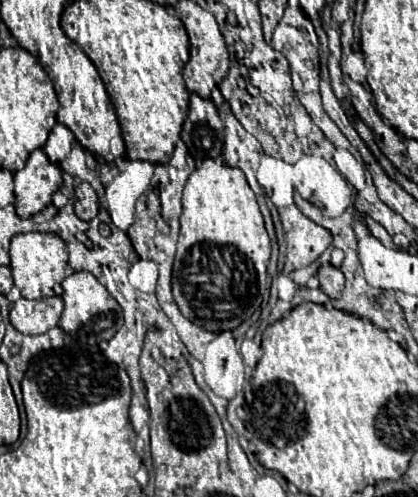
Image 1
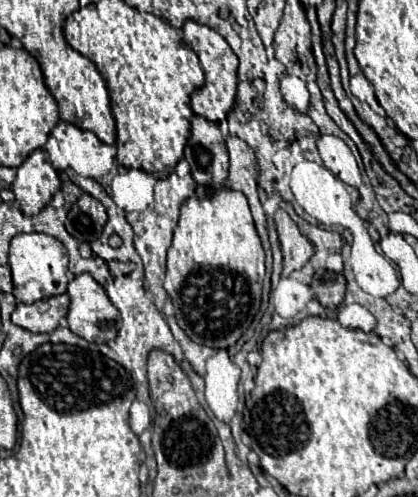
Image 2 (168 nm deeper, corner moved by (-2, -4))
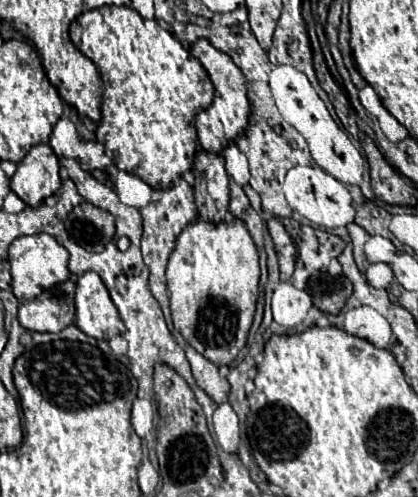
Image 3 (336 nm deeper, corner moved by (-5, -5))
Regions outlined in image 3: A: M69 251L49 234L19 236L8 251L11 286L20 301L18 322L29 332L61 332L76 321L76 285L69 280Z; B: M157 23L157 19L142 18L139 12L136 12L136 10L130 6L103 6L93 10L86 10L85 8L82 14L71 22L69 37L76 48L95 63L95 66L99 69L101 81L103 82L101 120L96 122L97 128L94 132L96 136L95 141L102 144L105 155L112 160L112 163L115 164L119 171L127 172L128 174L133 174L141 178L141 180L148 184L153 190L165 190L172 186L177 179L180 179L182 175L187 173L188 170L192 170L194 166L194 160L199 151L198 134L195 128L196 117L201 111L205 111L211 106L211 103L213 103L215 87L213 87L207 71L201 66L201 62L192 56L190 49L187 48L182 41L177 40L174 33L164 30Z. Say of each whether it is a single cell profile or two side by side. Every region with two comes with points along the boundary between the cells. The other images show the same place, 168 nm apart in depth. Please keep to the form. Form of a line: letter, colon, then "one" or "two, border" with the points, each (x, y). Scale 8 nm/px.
A: two, border (68, 279), (51, 285), (34, 297), (20, 303)
B: one

